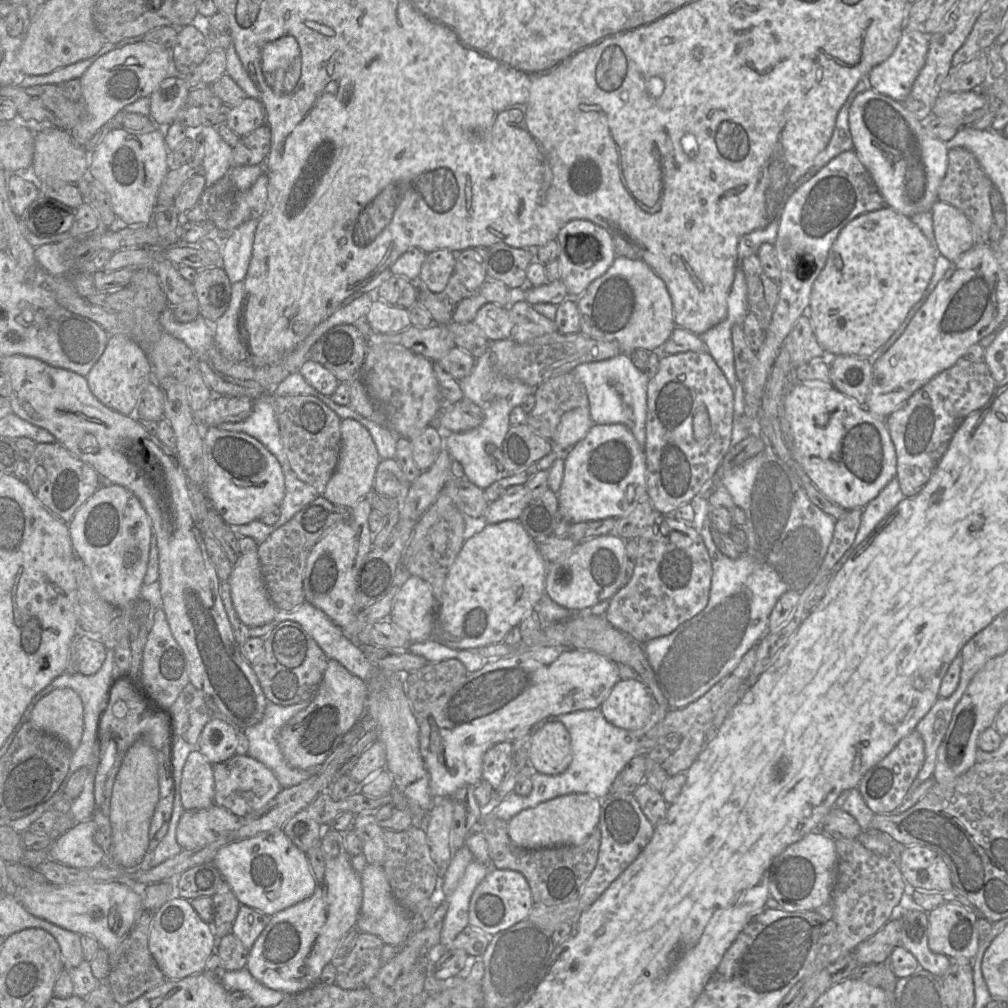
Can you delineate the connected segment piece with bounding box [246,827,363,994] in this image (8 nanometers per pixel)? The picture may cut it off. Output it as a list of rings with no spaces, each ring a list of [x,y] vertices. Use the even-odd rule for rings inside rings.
[[[325,827],[321,849],[325,875],[314,893],[270,917],[269,923],[250,949],[247,969],[260,983],[286,994],[298,993],[315,985],[347,932],[356,927],[362,905],[360,874],[351,865],[344,834]]]

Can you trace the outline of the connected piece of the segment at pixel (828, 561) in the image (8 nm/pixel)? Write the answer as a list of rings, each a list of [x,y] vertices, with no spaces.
[[[863,509],[847,510],[836,520],[831,543],[818,570],[821,581],[831,573],[831,569],[851,547],[859,529]]]

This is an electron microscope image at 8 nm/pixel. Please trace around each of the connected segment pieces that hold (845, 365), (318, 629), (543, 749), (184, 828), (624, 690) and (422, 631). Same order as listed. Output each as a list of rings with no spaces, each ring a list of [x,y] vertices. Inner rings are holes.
[[[851,355],[829,356],[831,384],[859,405],[865,405],[871,388],[873,359]]]
[[[304,601],[291,610],[277,609],[275,616],[271,621],[261,626],[249,627],[249,635],[250,637],[265,638],[279,622],[284,620],[292,620],[299,623],[316,641],[328,659],[337,660],[349,672],[362,680],[370,680],[376,674],[376,672],[381,669],[370,662],[361,651],[361,648],[346,638],[342,633],[342,629],[337,626],[321,609],[315,607],[308,601]]]
[[[551,721],[531,734],[529,763],[546,775],[564,772],[572,761],[571,737],[565,725]]]
[[[215,803],[205,809],[185,810],[177,825],[176,840],[183,849],[201,847],[240,828],[243,818]]]
[[[638,677],[618,681],[599,709],[608,722],[627,731],[642,728],[657,713],[647,687]]]
[[[410,575],[394,596],[389,618],[407,632],[411,642],[427,641],[431,637],[434,602],[430,584]]]

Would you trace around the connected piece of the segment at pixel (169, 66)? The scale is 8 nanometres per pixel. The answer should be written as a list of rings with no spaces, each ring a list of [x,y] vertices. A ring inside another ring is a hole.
[[[145,41],[125,45],[100,56],[79,78],[86,117],[70,130],[72,139],[84,146],[126,105],[150,96],[170,75],[178,75],[174,71],[171,50]]]

